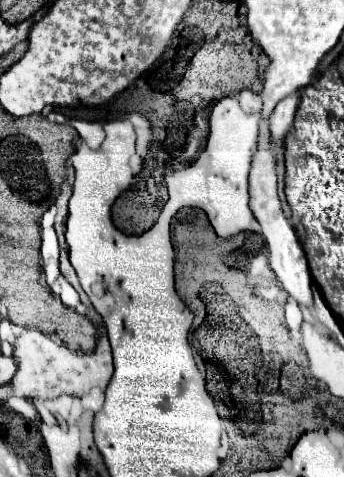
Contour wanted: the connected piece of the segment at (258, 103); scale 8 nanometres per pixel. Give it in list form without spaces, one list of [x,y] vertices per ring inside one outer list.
[[[240,91],[236,95],[236,99],[240,101],[240,107],[246,111],[246,113],[256,113],[262,109],[262,97],[252,93],[252,91]]]

